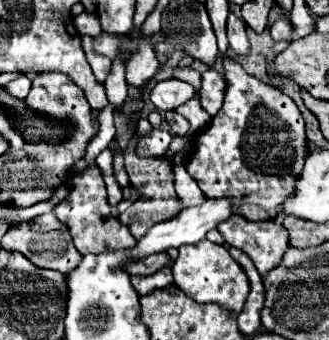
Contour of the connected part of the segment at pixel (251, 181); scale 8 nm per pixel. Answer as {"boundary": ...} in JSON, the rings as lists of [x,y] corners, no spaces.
{"boundary":[[[225,60],[225,102],[223,108],[213,116],[211,124],[197,134],[197,146],[191,152],[189,164],[185,166],[187,172],[197,180],[199,188],[205,196],[217,198],[217,196],[231,196],[235,200],[235,206],[239,206],[239,214],[253,220],[269,220],[275,214],[281,212],[281,202],[287,198],[287,194],[293,192],[295,178],[301,172],[303,158],[305,158],[305,122],[295,106],[295,102],[285,96],[281,90],[249,76],[237,62]]]}

